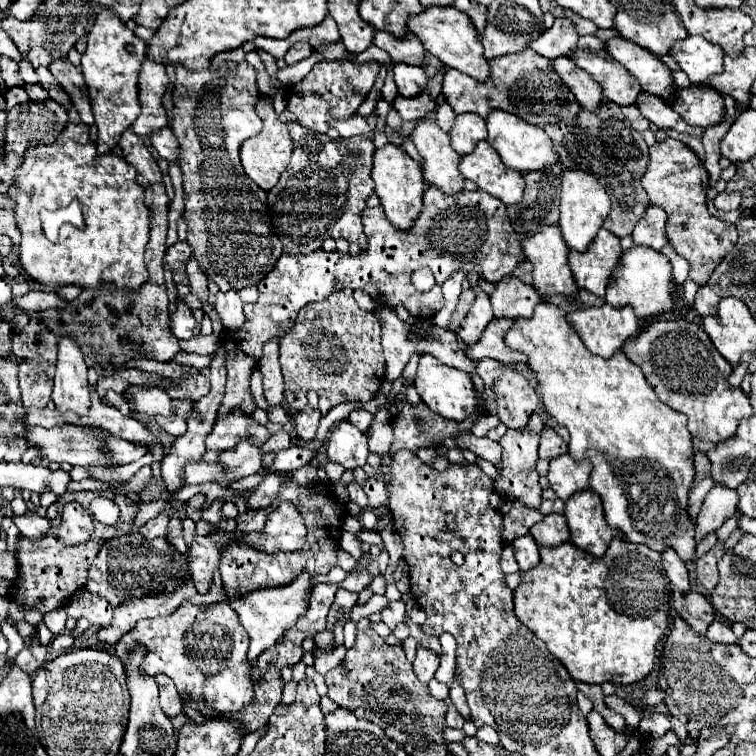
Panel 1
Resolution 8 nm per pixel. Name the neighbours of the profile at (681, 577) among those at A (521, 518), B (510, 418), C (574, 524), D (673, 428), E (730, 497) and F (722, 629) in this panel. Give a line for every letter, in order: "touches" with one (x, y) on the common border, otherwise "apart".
A: apart
B: apart
C: apart
D: touches (676, 553)
E: apart
F: apart

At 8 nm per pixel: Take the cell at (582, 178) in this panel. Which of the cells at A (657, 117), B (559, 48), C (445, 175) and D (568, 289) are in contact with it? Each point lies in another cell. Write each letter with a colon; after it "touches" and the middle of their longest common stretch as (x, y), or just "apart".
A: apart
B: apart
C: apart
D: touches (563, 237)

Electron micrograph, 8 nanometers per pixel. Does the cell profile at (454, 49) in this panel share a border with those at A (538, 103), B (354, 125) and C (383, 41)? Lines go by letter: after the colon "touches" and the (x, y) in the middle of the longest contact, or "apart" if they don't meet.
A: touches (472, 76)
B: apart
C: touches (418, 38)

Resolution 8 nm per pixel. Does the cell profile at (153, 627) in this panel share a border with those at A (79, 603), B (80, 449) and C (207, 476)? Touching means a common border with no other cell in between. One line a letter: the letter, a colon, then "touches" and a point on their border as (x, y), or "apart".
A: apart
B: apart
C: apart

